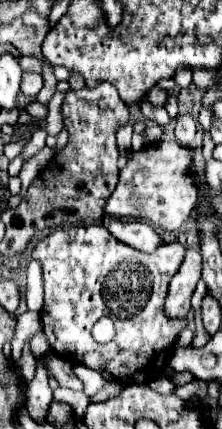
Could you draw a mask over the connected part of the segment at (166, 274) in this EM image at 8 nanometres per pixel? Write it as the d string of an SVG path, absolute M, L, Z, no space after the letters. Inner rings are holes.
M72 225L58 227L48 237L44 237L32 253L32 259L42 263L44 271L44 307L42 307L42 329L56 351L56 355L86 365L88 369L106 369L112 377L130 379L132 383L146 383L166 367L166 359L172 353L172 343L176 335L184 329L180 323L172 323L164 315L164 299L168 295L168 285L180 263L184 261L186 249L180 243L164 243L154 253L144 255L132 247L126 247L106 231L102 225ZM100 317L110 317L116 327L116 337L108 345L100 345L92 339L92 323Z

